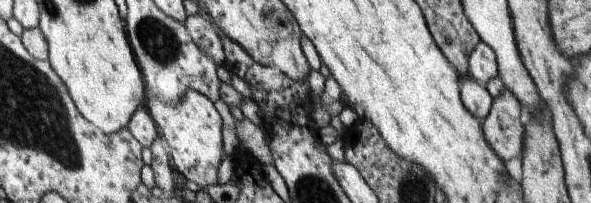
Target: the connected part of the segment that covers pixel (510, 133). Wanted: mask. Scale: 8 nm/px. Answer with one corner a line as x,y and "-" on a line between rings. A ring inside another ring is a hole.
504,85
503,91
493,99
488,115
482,120
482,131
487,141
487,148
494,150
503,161
508,161
523,151
525,136
525,112
518,98

